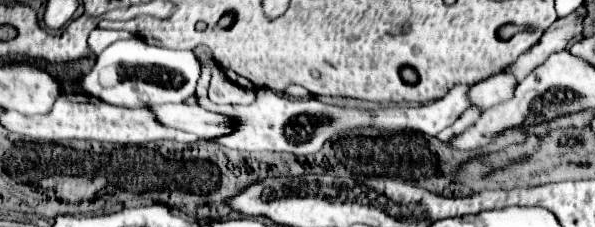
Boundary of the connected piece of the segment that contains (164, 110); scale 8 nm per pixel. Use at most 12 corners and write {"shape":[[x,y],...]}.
{"shape":[[183,103],[151,107],[161,123],[207,141],[231,133],[235,119]]}

